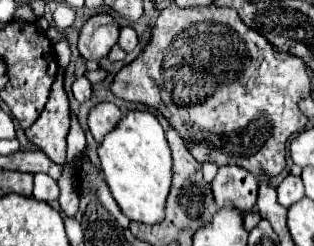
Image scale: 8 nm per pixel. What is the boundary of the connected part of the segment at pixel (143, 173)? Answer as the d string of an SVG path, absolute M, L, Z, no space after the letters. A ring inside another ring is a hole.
M98 103L90 109L88 127L94 139L102 141L98 145L98 157L112 197L116 199L116 203L120 205L128 219L152 225L164 219L164 201L172 181L170 147L166 143L160 121L152 113L128 111L128 115L122 117L122 121L120 117L122 113L114 103ZM106 131L110 133L106 135Z

